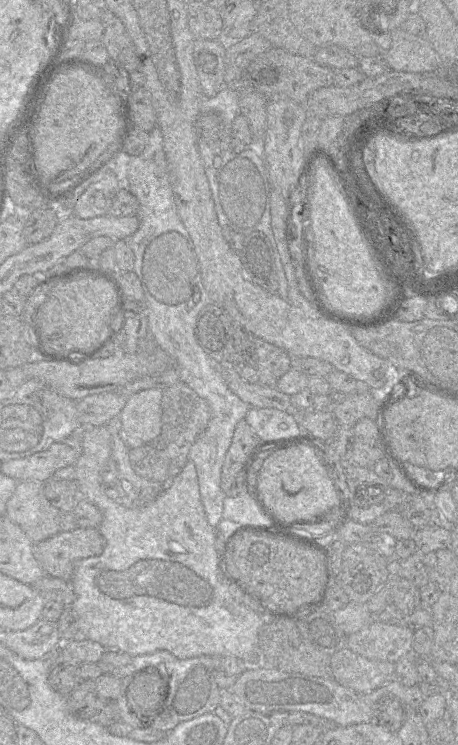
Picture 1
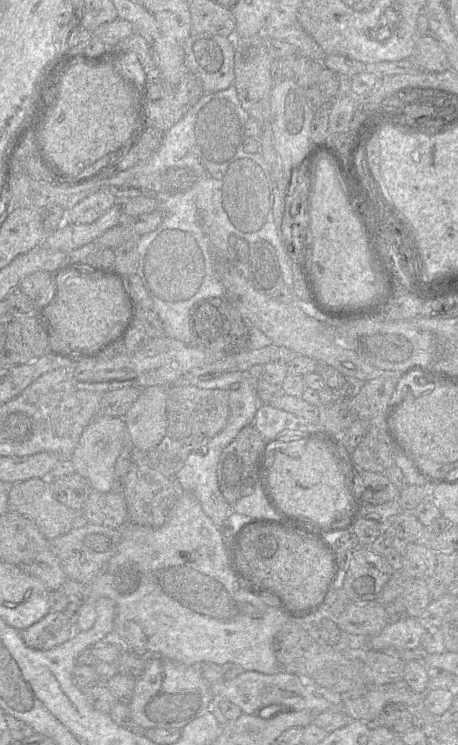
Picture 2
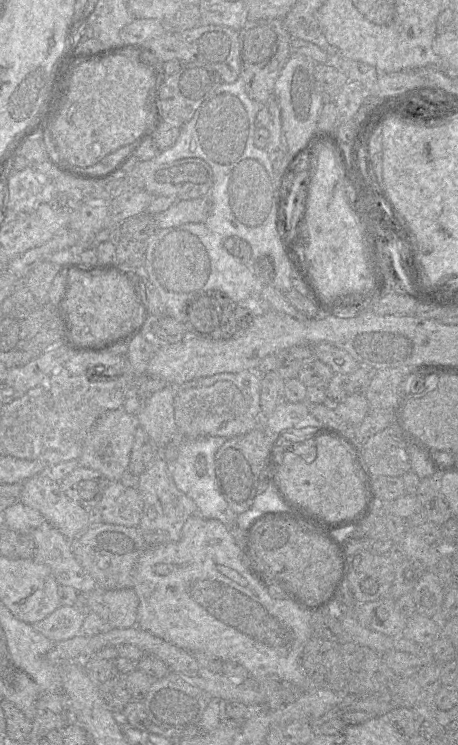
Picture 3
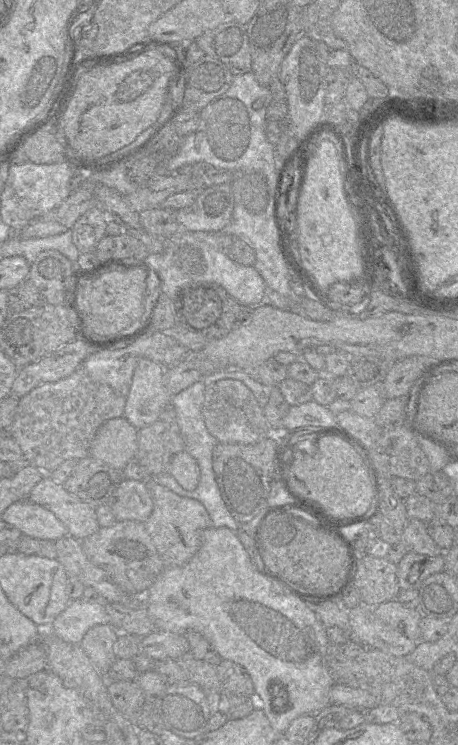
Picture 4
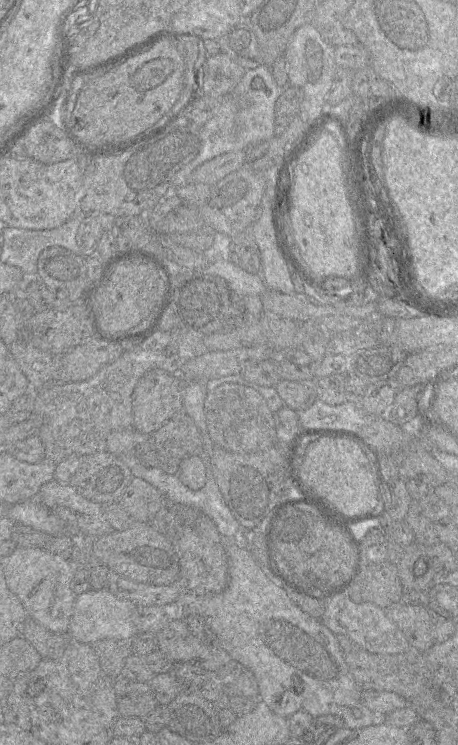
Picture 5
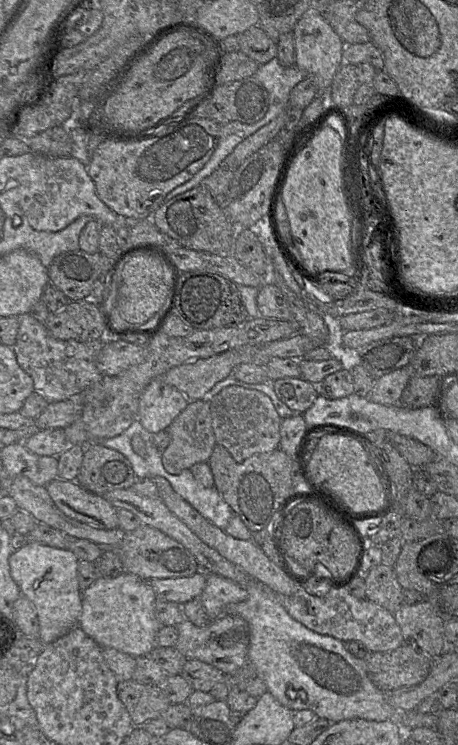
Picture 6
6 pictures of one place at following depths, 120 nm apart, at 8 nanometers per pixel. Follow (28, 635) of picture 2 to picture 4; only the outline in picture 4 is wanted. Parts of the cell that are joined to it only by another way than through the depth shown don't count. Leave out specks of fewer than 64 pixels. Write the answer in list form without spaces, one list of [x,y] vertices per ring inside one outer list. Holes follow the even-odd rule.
[[[83,600],[70,601],[51,625],[51,633],[67,643],[79,645],[85,633],[92,627],[110,624],[105,604]]]

